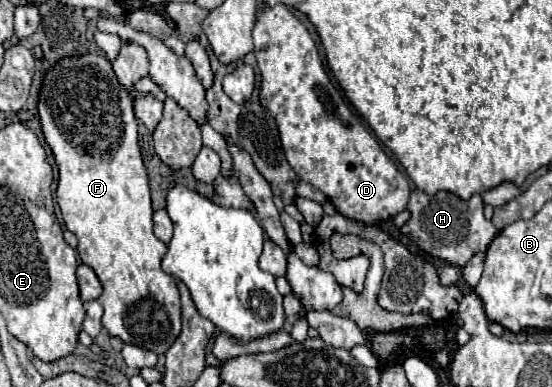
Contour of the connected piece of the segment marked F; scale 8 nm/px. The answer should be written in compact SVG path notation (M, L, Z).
M87 53L65 57L53 67L53 71L47 73L39 97L39 115L45 141L59 165L57 203L61 207L63 221L79 239L79 257L95 271L103 285L103 295L99 297L99 303L105 309L103 327L109 335L119 337L123 343L161 355L181 333L181 303L175 279L161 269L161 259L167 253L167 245L153 235L151 195L137 145L139 133L131 103L133 97L123 93L123 87L111 69L111 61L103 55Z

